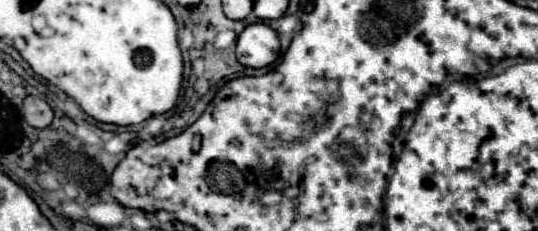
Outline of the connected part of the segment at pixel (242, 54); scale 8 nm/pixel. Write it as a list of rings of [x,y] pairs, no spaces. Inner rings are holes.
[[[253,23],[237,37],[237,61],[245,67],[267,67],[279,55],[277,33],[263,23]]]

